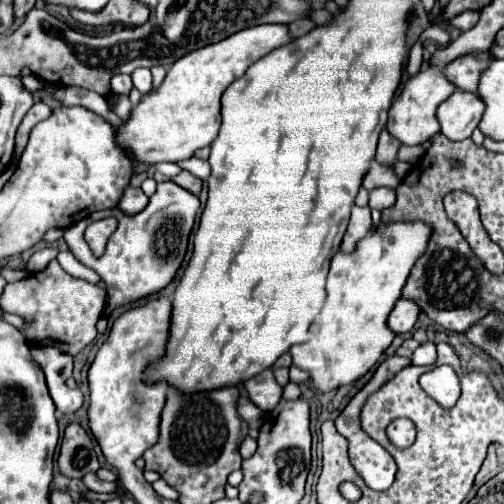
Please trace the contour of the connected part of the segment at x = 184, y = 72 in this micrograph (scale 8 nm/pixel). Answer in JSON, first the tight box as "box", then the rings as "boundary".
{"box":[115,25,291,173],"boundary":[[[257,25],[177,59],[163,83],[143,95],[129,119],[115,131],[115,143],[127,153],[133,173],[147,173],[163,161],[189,159],[197,149],[211,145],[219,133],[219,99],[227,85],[239,79],[257,59],[289,41],[291,37],[285,25]]]}

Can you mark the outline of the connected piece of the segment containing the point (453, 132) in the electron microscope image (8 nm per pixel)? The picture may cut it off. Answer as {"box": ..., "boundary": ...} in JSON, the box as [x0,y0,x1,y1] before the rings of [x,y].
{"box":[437,91,485,141],"boundary":[[[455,91],[437,107],[437,121],[441,133],[455,141],[463,139],[457,139],[457,134],[469,133],[470,138],[481,121],[483,111],[485,105],[483,101],[479,101],[479,97],[475,97],[475,93]]]}

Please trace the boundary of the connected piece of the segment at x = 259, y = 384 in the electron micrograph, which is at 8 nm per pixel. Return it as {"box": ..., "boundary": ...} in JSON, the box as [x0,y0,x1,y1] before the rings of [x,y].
{"box":[245,369,281,411],"boundary":[[[267,369],[245,381],[245,389],[249,393],[251,403],[255,403],[261,411],[271,411],[281,399],[281,387],[275,383],[273,371]]]}

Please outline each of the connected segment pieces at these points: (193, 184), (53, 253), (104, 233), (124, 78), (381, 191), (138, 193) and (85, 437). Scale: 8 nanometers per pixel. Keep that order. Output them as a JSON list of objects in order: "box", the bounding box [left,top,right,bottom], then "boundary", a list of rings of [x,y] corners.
[{"box":[171,171,201,195],"boundary":[[[181,171],[179,175],[171,177],[171,181],[177,183],[177,185],[181,185],[183,189],[191,191],[193,195],[199,195],[199,191],[201,191],[201,179],[197,179],[195,175],[191,175],[189,171]]]},{"box":[27,247,59,271],"boundary":[[[45,247],[45,249],[37,251],[37,253],[33,253],[29,263],[27,263],[27,271],[41,271],[41,269],[45,269],[47,263],[57,257],[57,253],[59,251],[55,247]]]},{"box":[87,219,117,255],"boundary":[[[103,219],[103,221],[95,221],[87,227],[87,241],[89,241],[89,247],[93,251],[93,255],[103,255],[105,253],[105,245],[107,245],[107,239],[111,237],[111,233],[117,229],[117,221],[115,219]]]},{"box":[111,75,133,93],"boundary":[[[113,75],[111,77],[111,89],[113,93],[129,93],[133,87],[129,75]]]},{"box":[369,187,395,211],"boundary":[[[377,187],[377,189],[373,189],[369,193],[369,207],[371,209],[383,211],[383,209],[387,209],[391,205],[395,205],[395,191],[393,189],[389,189],[389,187]]]},{"box":[119,187,149,213],"boundary":[[[127,187],[121,201],[119,201],[119,209],[123,213],[139,213],[145,205],[149,203],[149,198],[139,187]]]},{"box":[59,423,99,479],"boundary":[[[77,423],[67,425],[59,453],[59,473],[73,479],[83,479],[83,475],[97,473],[97,469],[99,461],[89,433]]]}]

